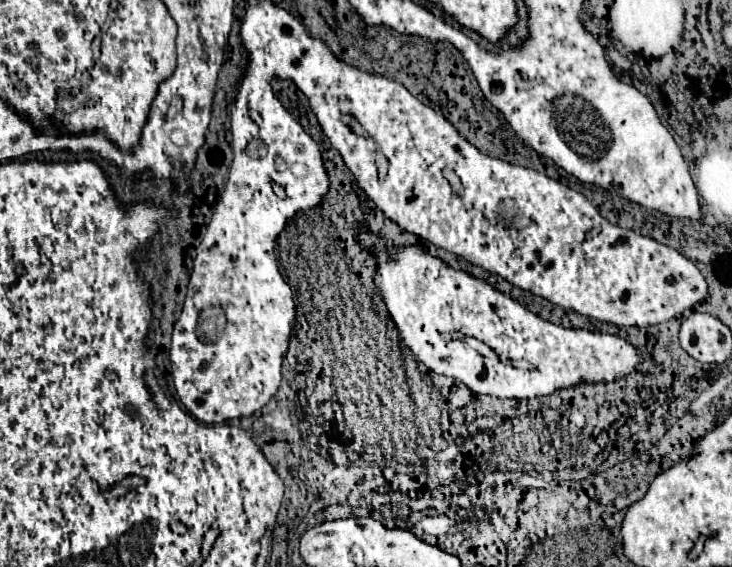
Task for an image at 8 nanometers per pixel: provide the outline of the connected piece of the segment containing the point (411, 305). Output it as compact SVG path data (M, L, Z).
M357 225L355 241L375 257L377 269L373 283L399 329L405 345L413 351L429 371L451 377L467 385L475 393L507 399L531 399L551 395L555 389L573 387L581 381L611 383L635 369L639 353L633 345L616 335L587 329L565 328L553 325L539 315L525 309L515 299L507 299L487 281L475 279L471 273L445 267L445 261L413 245L387 245L379 233Z

